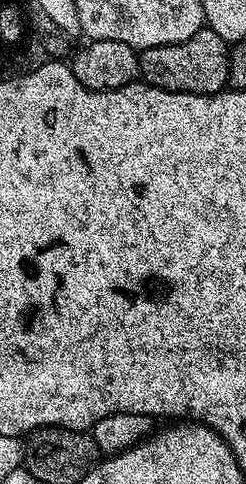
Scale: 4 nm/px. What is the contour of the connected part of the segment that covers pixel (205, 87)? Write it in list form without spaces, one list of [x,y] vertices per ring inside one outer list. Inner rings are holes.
[[[202,29],[195,33],[187,41],[179,41],[175,45],[155,45],[146,47],[140,52],[141,56],[141,79],[152,87],[178,91],[179,93],[191,93],[192,95],[217,95],[226,90],[229,81],[229,48],[230,44],[219,37],[219,33],[208,29]]]

